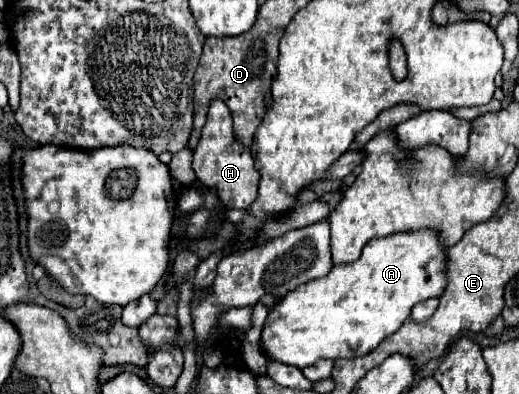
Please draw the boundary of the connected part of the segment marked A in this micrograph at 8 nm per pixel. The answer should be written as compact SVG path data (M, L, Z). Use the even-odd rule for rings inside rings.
M402 232L382 240L370 240L364 246L362 256L356 262L334 266L324 278L300 284L290 294L286 294L276 306L268 310L262 328L262 352L272 362L290 364L296 368L312 366L316 360L338 360L338 358L358 358L372 352L384 338L394 334L404 320L410 318L414 304L440 298L446 288L446 250L438 244L436 232Z

